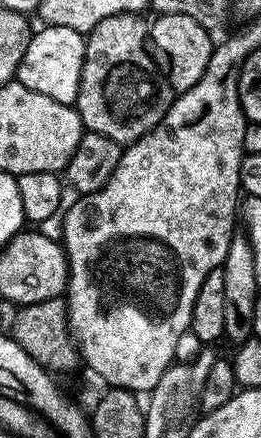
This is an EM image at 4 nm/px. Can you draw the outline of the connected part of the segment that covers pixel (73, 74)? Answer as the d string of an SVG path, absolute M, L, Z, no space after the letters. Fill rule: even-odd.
M42 25L41 31L34 33L27 44L27 52L23 52L23 60L17 69L16 81L27 88L39 92L43 96L51 96L64 106L73 106L77 100L83 60L85 59L86 35L78 30L62 26Z

